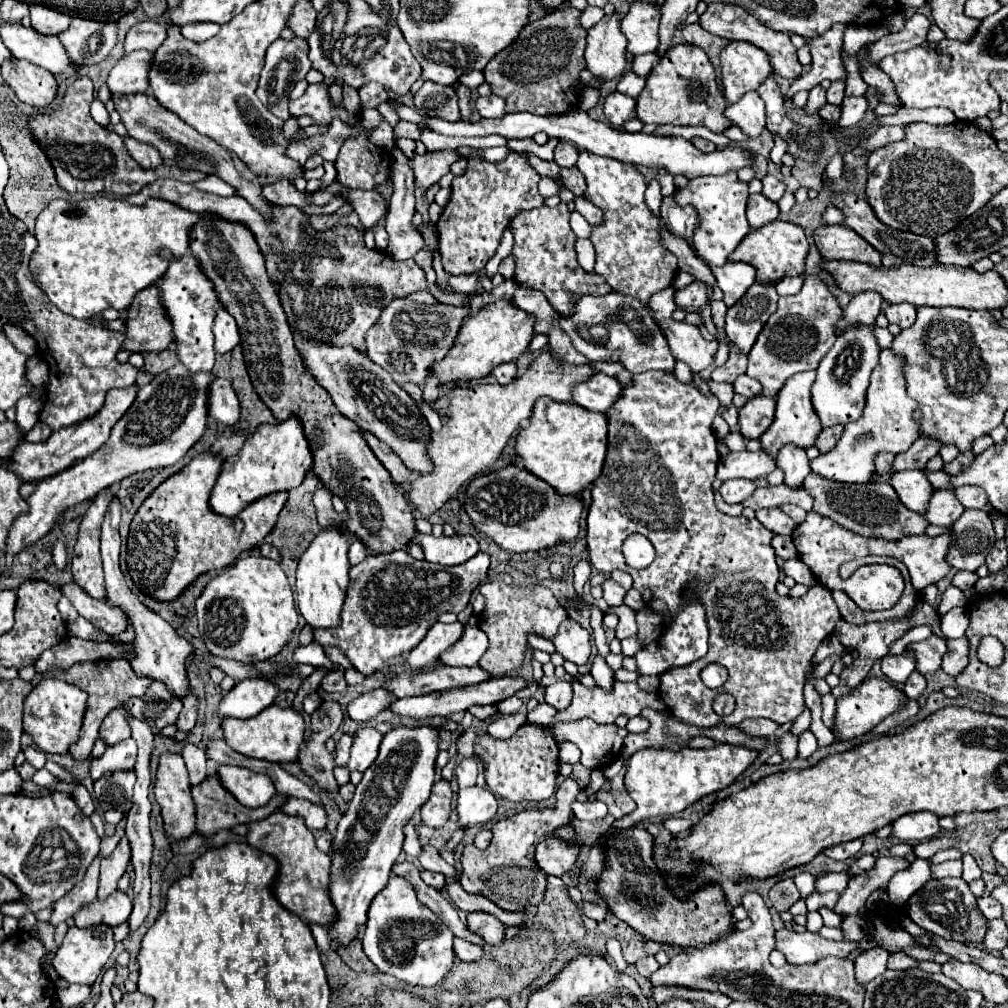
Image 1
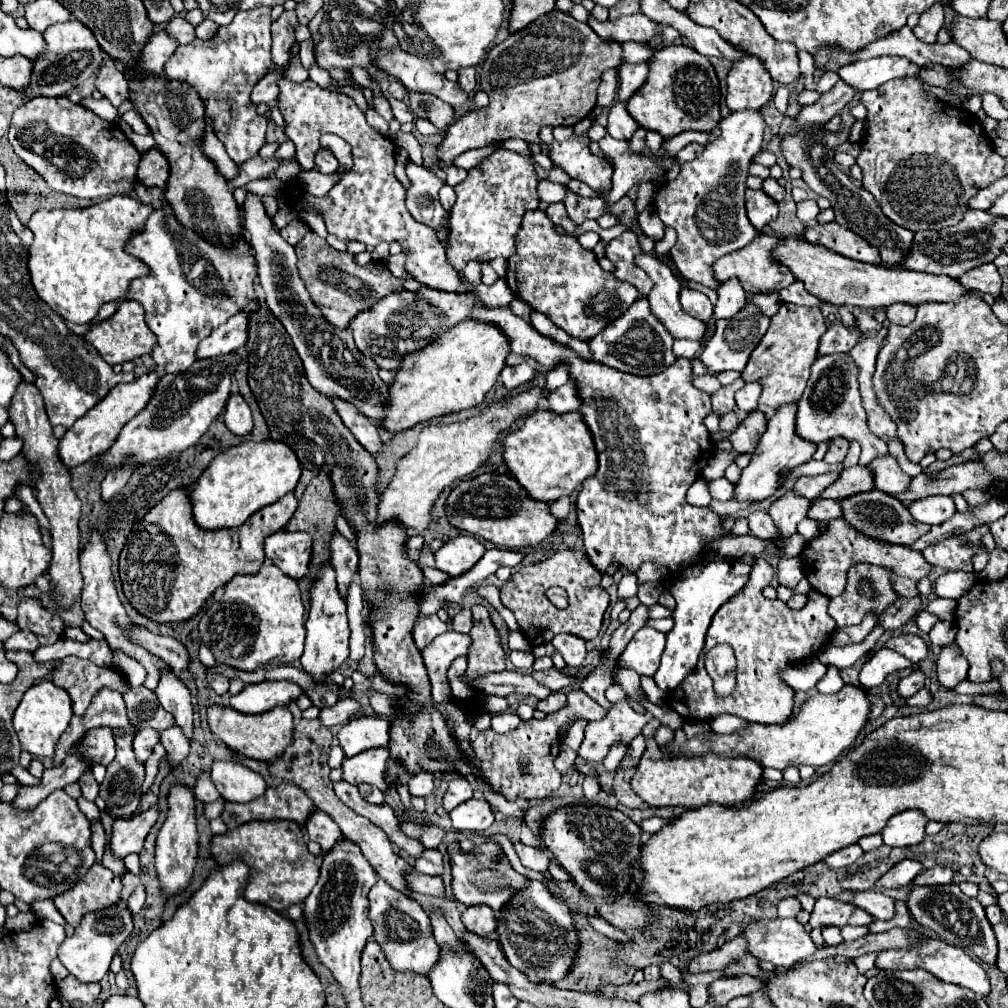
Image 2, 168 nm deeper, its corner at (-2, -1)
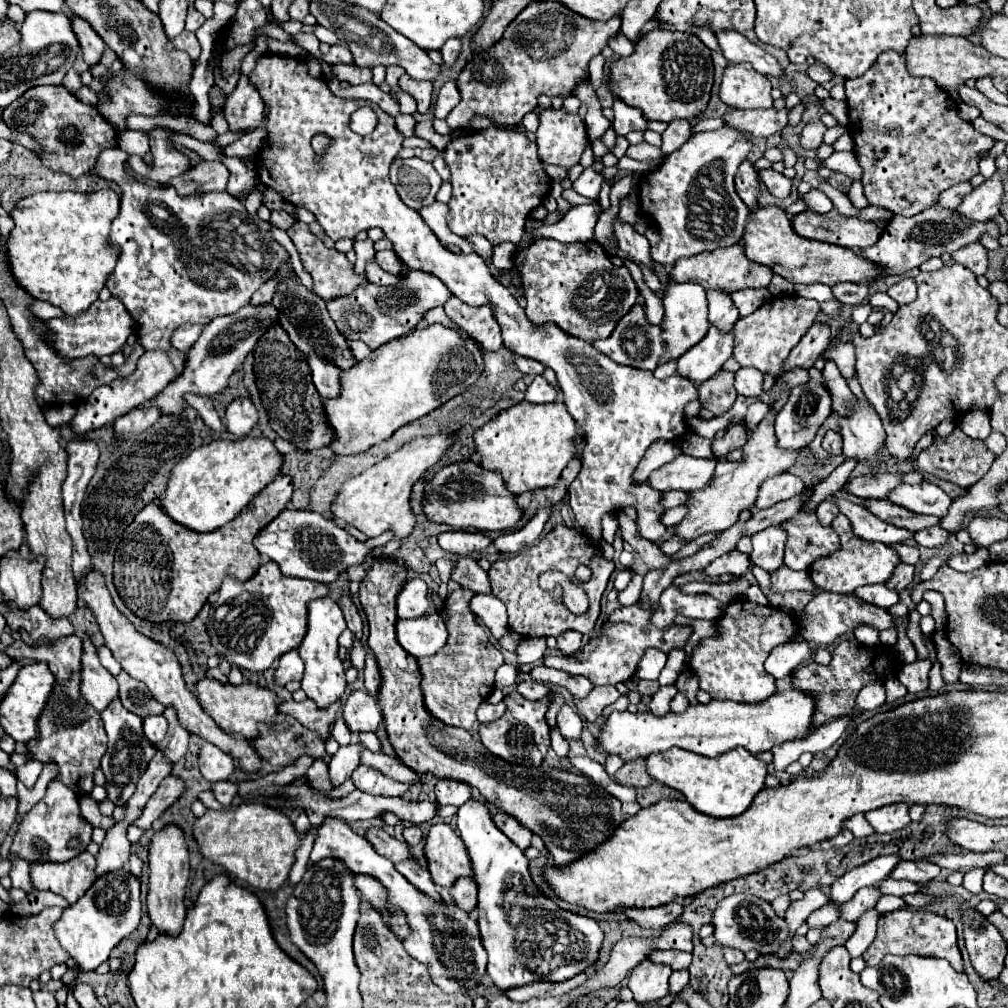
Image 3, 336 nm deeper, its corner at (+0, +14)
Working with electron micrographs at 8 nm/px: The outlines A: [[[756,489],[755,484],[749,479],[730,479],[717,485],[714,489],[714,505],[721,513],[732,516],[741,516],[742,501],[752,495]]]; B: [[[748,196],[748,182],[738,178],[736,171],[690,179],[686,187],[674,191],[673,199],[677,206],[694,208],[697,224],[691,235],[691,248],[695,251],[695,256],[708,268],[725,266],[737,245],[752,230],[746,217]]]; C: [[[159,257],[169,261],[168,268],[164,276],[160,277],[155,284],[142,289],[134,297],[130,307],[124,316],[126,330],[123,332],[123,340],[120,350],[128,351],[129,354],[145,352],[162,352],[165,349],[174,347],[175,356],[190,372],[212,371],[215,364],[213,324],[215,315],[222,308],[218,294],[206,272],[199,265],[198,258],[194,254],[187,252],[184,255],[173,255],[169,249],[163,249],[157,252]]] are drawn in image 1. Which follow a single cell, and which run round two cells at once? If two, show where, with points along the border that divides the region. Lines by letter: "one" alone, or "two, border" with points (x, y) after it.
A: two, border (717, 488), (719, 494), (727, 503), (741, 503)
B: one
C: two, border (155, 283), (158, 289), (161, 309), (172, 328), (171, 334), (174, 346)

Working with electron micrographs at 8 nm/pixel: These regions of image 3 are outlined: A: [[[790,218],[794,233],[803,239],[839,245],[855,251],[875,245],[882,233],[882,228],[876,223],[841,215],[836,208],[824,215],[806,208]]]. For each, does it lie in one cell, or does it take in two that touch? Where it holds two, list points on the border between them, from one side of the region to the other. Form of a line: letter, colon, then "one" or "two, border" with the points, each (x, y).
A: one

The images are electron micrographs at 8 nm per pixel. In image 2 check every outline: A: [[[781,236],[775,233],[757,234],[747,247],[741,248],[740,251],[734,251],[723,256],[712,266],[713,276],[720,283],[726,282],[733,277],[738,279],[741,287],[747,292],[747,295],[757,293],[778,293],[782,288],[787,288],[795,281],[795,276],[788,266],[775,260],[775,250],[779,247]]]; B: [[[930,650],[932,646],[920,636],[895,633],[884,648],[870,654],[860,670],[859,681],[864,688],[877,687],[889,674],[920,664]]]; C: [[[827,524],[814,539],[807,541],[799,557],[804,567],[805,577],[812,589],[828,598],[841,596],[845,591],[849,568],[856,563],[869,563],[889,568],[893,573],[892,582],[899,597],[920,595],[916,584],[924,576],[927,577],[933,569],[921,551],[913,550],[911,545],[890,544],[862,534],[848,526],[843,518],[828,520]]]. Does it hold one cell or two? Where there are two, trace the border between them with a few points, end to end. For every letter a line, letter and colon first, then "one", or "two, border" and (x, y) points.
A: one
B: two, border (885, 647), (887, 646), (897, 651), (910, 664)
C: one

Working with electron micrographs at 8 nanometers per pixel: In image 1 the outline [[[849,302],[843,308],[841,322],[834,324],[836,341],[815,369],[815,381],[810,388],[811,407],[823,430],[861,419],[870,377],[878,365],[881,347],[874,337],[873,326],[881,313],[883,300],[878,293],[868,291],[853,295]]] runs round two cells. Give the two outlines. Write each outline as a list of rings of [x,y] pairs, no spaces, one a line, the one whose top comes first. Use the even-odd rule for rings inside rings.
[[[868,291],[853,295],[849,302],[843,308],[841,322],[834,324],[834,336],[842,336],[854,327],[875,326],[883,300],[878,293]]]
[[[859,326],[837,336],[834,345],[822,357],[815,369],[815,381],[810,388],[811,407],[818,415],[823,430],[828,427],[857,422],[866,405],[867,387],[874,367],[878,365],[880,346],[873,326]]]

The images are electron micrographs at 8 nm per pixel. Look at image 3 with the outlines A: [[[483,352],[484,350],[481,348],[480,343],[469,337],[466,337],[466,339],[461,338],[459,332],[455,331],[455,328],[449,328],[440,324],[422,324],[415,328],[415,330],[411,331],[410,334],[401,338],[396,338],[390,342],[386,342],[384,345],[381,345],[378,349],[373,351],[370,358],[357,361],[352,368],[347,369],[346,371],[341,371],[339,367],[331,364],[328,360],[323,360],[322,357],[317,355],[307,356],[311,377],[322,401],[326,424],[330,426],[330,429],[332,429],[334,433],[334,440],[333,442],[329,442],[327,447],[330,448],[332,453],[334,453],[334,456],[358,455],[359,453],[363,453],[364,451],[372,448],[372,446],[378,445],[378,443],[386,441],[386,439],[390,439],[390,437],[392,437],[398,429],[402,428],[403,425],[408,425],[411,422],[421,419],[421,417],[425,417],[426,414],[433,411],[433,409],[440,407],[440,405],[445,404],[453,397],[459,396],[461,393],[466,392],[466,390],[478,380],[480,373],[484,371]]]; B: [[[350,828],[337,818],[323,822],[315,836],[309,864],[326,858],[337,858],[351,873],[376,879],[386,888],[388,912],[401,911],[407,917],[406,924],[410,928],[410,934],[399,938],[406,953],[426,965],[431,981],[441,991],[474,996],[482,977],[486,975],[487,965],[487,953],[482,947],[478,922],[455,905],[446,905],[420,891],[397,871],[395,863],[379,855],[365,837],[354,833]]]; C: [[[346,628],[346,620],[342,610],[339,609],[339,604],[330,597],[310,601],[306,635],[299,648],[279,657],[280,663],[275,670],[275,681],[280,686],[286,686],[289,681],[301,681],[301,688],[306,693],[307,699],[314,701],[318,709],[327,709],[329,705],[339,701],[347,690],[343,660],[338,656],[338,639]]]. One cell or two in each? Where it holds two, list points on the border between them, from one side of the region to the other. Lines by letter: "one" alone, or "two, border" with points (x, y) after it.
A: two, border (341, 371), (338, 378), (339, 393), (334, 397), (321, 399)
B: one
C: two, border (299, 648), (299, 656), (304, 666), (301, 680)

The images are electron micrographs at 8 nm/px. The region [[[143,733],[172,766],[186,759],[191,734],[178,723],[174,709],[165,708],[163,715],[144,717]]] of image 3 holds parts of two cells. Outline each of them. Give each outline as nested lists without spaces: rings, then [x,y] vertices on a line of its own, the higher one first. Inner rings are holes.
[[[165,708],[163,717],[168,722],[168,732],[162,741],[154,744],[154,747],[157,751],[162,751],[166,761],[174,766],[180,760],[186,759],[191,734],[178,723],[174,709]]]
[[[163,715],[143,718],[143,733],[151,744],[162,741],[163,737],[166,736],[166,732],[168,732],[168,722]]]

